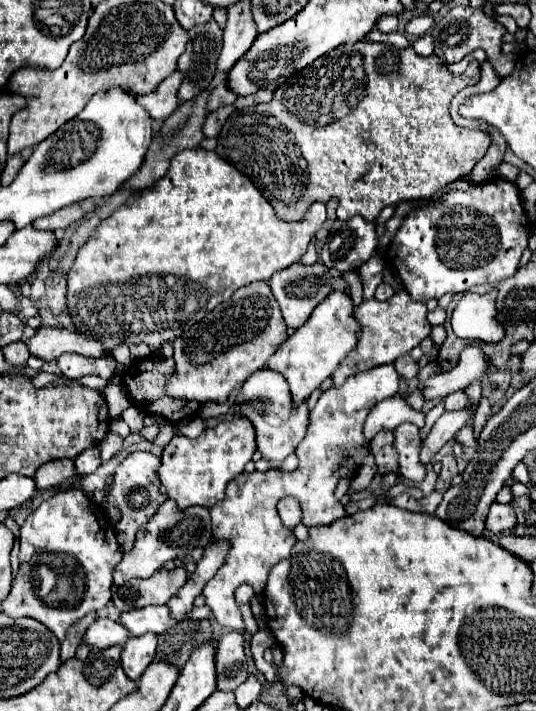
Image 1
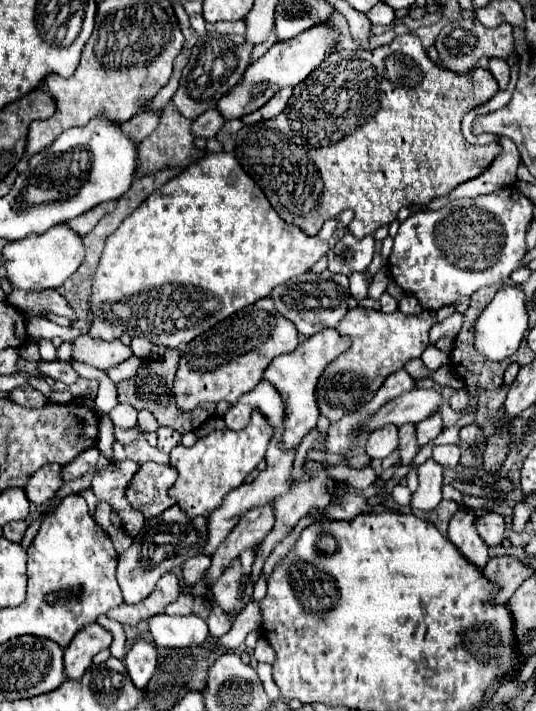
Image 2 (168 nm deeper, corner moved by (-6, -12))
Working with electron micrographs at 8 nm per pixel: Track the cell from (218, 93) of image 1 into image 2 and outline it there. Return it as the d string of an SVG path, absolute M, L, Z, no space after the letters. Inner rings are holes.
M210 108L194 120L194 132L200 138L214 138L214 134L224 126L224 122L226 120L222 118L222 114L216 108Z

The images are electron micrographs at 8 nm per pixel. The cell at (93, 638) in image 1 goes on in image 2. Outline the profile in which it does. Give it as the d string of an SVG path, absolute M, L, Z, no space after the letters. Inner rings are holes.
M90 624L90 628L84 628L84 632L78 632L74 640L70 642L70 648L64 650L64 668L68 678L78 680L92 664L92 658L108 650L112 644L112 634L102 628L100 624Z

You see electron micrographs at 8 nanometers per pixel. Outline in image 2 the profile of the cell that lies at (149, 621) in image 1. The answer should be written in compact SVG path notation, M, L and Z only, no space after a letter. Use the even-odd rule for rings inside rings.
M156 614L148 620L148 630L158 648L200 646L208 638L208 626L202 618Z

